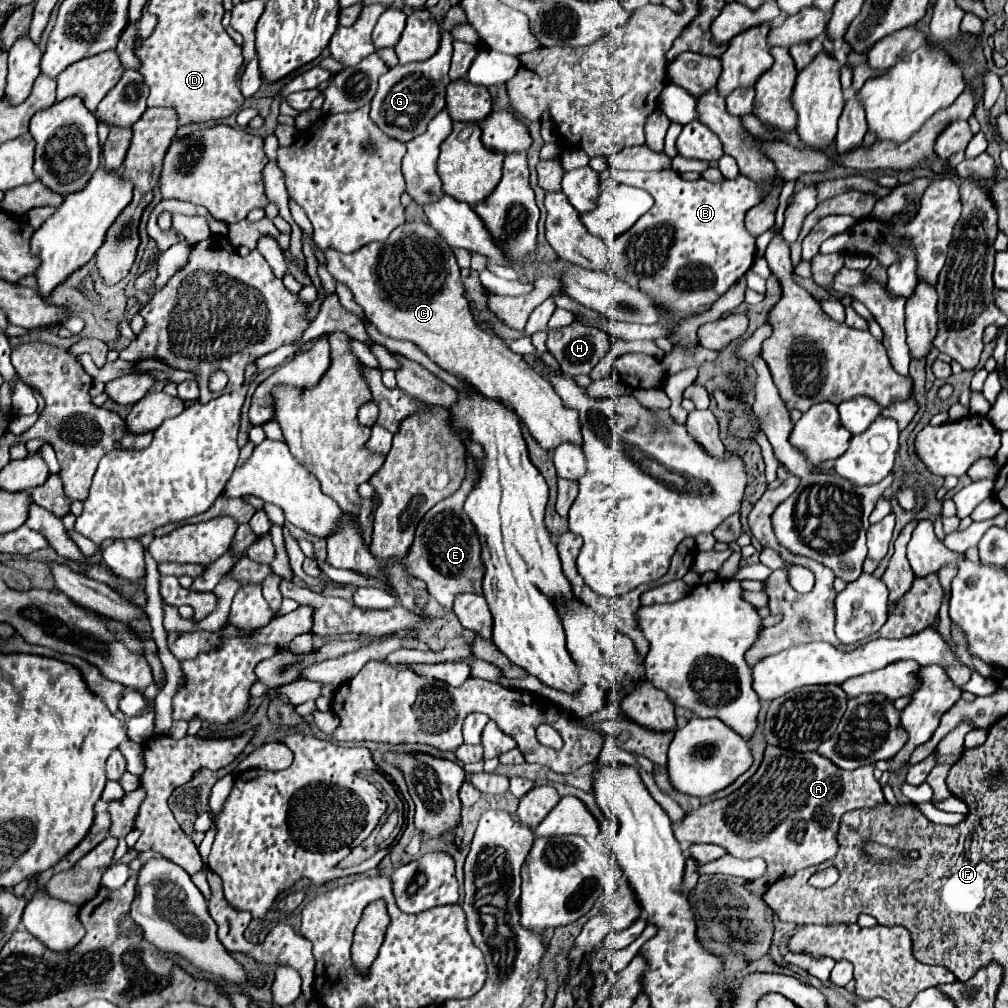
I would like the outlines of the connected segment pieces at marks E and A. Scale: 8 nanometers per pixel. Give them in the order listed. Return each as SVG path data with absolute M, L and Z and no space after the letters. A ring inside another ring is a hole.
M467 453L467 477L461 483L459 491L443 501L439 501L433 509L425 513L421 519L415 543L401 565L407 567L409 575L423 579L427 583L429 593L437 599L437 603L445 611L453 611L453 601L461 593L479 593L481 595L481 581L483 581L483 561L481 561L481 543L475 535L475 525L463 511L463 503L475 487L475 479L479 479L479 471L475 471L475 461Z
M767 745L761 767L741 789L733 791L723 799L687 811L681 823L673 823L673 833L679 843L711 843L723 847L729 855L735 857L763 857L767 861L767 871L763 879L745 885L749 893L763 897L765 887L769 887L777 879L791 877L805 867L819 865L837 853L837 831L843 813L853 809L871 809L883 803L883 789L873 777L871 765L859 767L855 771L843 771L817 753L797 753Z

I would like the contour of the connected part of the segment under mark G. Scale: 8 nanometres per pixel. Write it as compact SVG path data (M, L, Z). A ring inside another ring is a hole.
M443 33L439 51L419 63L407 63L407 65L397 65L389 69L381 79L379 79L379 89L377 95L371 101L371 121L383 129L383 133L391 135L391 139L399 139L401 143L409 143L417 135L421 135L429 121L445 107L445 87L449 85L449 63L451 63L451 45L453 37L451 33Z

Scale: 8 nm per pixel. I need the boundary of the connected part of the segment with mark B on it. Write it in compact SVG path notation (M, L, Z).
M673 169L651 173L613 171L613 177L619 183L645 189L655 199L655 205L627 233L609 243L609 267L605 273L615 275L631 287L641 287L641 291L653 295L667 309L667 317L661 321L661 325L669 325L683 317L707 311L711 303L717 301L733 283L737 283L753 265L755 237L749 235L743 219L751 207L761 203L763 191L759 191L757 183L747 179L747 175L739 173L735 179L725 179L719 183L707 181L703 177L697 181L685 181Z

